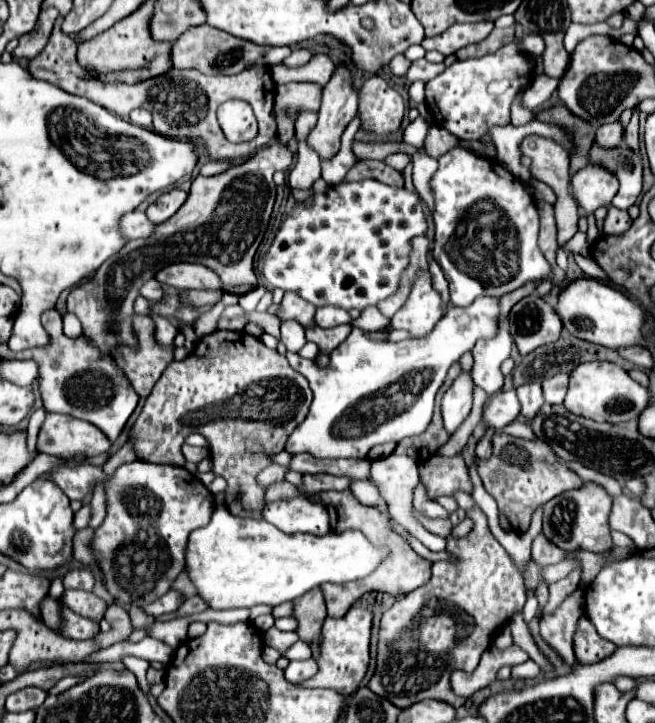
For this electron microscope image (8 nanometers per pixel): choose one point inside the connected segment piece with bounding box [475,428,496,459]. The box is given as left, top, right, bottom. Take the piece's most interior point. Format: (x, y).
(483, 450)

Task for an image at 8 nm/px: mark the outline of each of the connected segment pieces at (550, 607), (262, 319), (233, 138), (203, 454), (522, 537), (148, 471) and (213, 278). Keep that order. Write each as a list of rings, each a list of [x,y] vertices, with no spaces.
[[[575,568],[567,578],[549,584],[549,600],[547,604],[541,608],[541,612],[553,612],[577,586],[579,586],[579,578],[581,578],[581,568]]]
[[[239,304],[236,305],[232,305],[232,306],[239,306],[239,310],[241,310],[241,314],[237,314],[237,316],[227,316],[227,308],[231,308],[231,306],[226,307],[226,309],[223,311],[222,313],[222,317],[225,318],[234,318],[234,317],[238,317],[241,315],[246,315],[249,318],[249,321],[252,323],[257,323],[261,326],[263,326],[263,328],[265,329],[265,332],[267,332],[270,335],[274,335],[274,337],[276,338],[280,338],[280,324],[281,321],[279,320],[279,318],[277,318],[275,315],[270,314],[269,312],[265,311],[265,312],[257,312],[257,311],[252,311],[252,312],[245,312]]]
[[[219,108],[219,110],[221,110],[221,114],[225,114],[225,116],[219,116],[219,118],[223,118],[223,120],[219,120],[219,124],[229,142],[239,144],[239,142],[249,142],[251,138],[255,138],[257,122],[255,122],[251,108],[247,108],[247,120],[241,120],[241,114],[237,114],[241,110],[237,110],[237,108],[231,108],[231,110]]]
[[[183,444],[181,452],[183,452],[185,460],[195,462],[195,464],[199,464],[203,458],[207,458],[207,456],[209,456],[209,452],[207,452],[207,450],[203,450],[203,448],[195,448],[195,446],[189,446],[189,444]]]
[[[541,508],[532,516],[529,530],[522,534],[515,531],[503,532],[503,528],[499,524],[489,526],[491,534],[495,534],[495,538],[499,540],[499,544],[507,550],[507,554],[515,560],[517,568],[523,572],[529,556],[531,556],[531,542],[539,536],[541,532]]]
[[[77,456],[77,466],[57,466],[51,472],[51,480],[65,492],[69,500],[83,500],[95,484],[101,480],[107,480],[107,516],[101,524],[101,530],[95,530],[95,536],[91,540],[91,550],[95,554],[95,560],[105,576],[105,586],[111,598],[125,602],[125,604],[137,604],[145,606],[153,602],[155,598],[161,598],[165,592],[171,590],[171,584],[175,582],[177,574],[185,568],[185,548],[187,548],[187,536],[191,530],[207,526],[211,512],[213,512],[213,496],[203,486],[203,482],[187,472],[181,466],[169,466],[169,464],[149,464],[149,462],[129,462],[119,466],[111,476],[103,472],[103,466],[93,466],[83,462],[85,456]]]
[[[179,262],[165,266],[155,274],[161,284],[175,286],[179,290],[223,290],[219,276],[201,264]]]

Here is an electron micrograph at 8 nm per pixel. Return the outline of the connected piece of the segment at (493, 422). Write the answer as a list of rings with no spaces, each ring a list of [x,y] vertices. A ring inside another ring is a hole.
[[[501,390],[499,394],[489,398],[483,418],[485,418],[487,426],[501,430],[509,422],[513,422],[517,418],[517,414],[519,414],[519,398],[517,398],[515,390]]]

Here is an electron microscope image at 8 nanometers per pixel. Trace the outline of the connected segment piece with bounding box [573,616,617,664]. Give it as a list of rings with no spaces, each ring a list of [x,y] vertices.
[[[581,616],[575,638],[573,638],[573,648],[575,648],[577,662],[593,664],[593,662],[599,662],[599,660],[611,656],[617,646],[599,638],[599,634],[597,634],[595,626],[591,626],[589,618]]]

